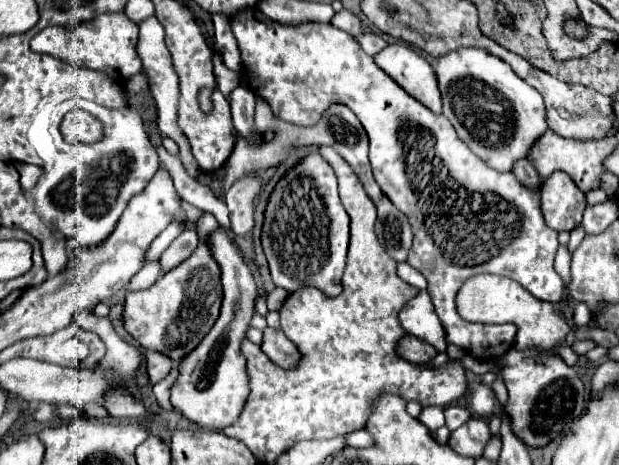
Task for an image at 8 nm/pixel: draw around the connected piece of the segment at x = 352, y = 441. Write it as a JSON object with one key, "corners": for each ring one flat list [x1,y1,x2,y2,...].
{"corners":[[366,429,352,431,346,435,346,447,368,447,368,445,372,445,372,437]]}

